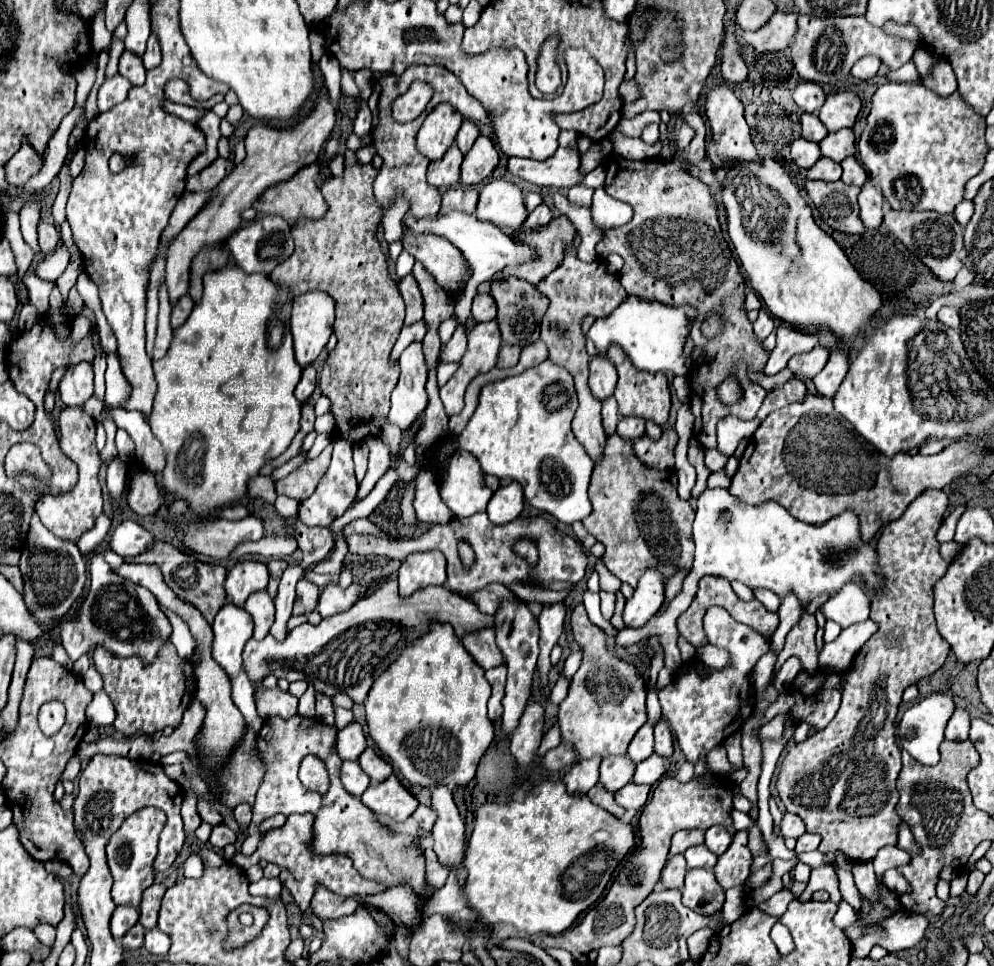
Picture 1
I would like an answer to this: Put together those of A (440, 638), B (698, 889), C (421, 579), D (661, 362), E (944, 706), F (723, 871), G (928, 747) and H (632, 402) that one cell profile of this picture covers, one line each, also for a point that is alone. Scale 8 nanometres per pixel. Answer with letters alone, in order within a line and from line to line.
A
B
C
D
E G
F
H

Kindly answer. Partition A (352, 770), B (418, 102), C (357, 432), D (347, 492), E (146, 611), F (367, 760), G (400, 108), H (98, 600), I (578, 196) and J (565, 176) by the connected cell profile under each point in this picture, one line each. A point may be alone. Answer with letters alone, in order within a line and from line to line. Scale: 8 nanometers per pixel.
A
B G
C
D
E H
F
I
J

